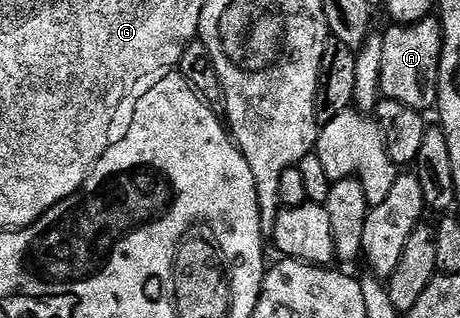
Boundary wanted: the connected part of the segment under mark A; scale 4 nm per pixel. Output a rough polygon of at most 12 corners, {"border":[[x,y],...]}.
{"border":[[390,25],[380,91],[423,113],[438,105],[442,25]]}

